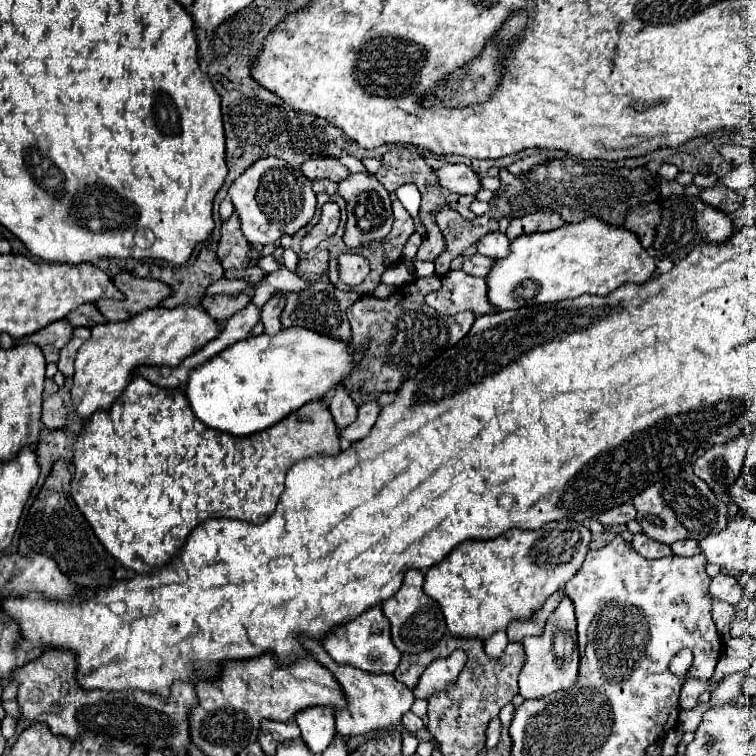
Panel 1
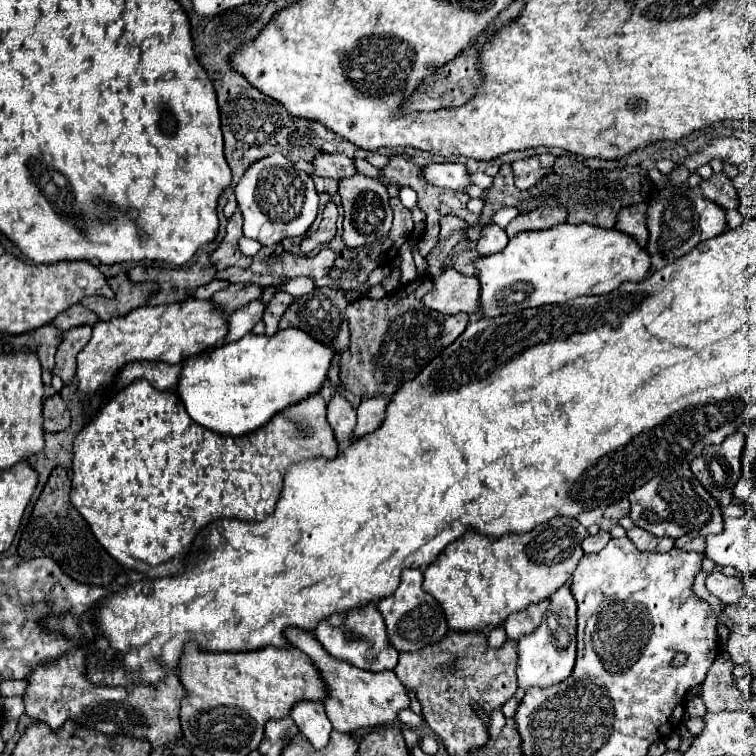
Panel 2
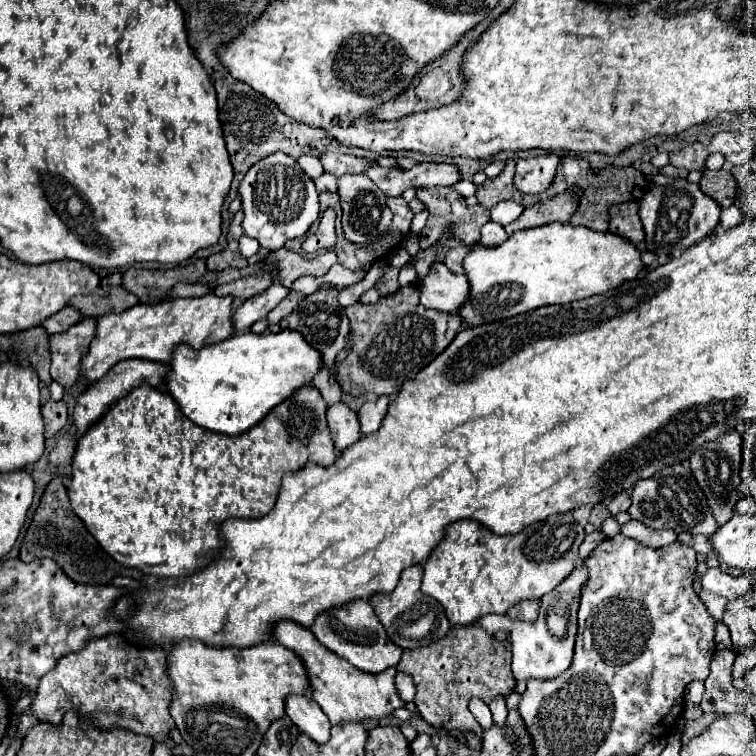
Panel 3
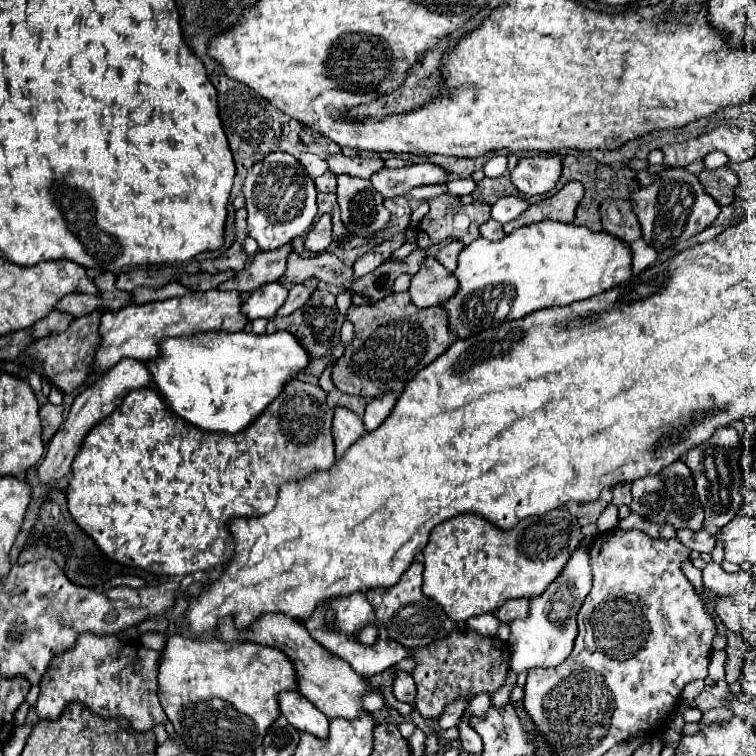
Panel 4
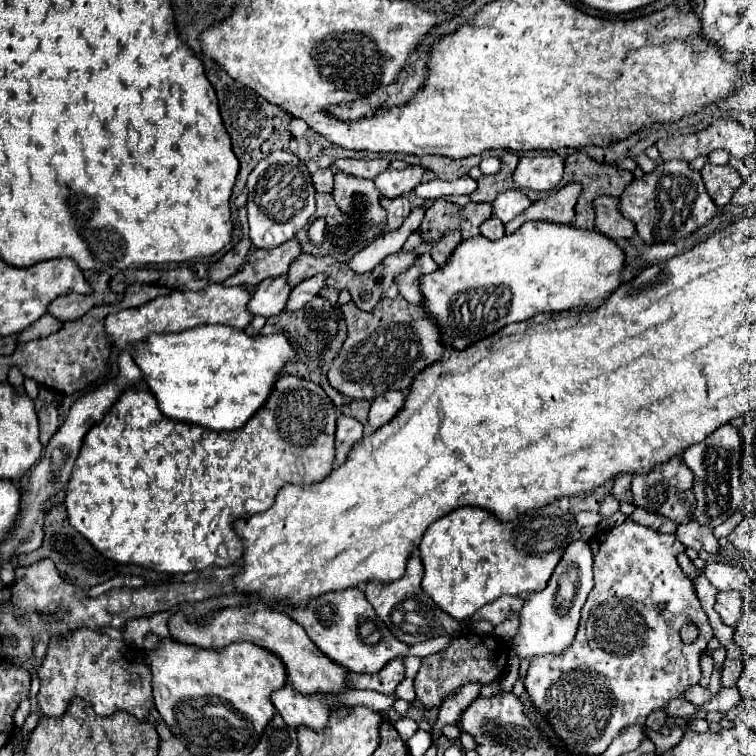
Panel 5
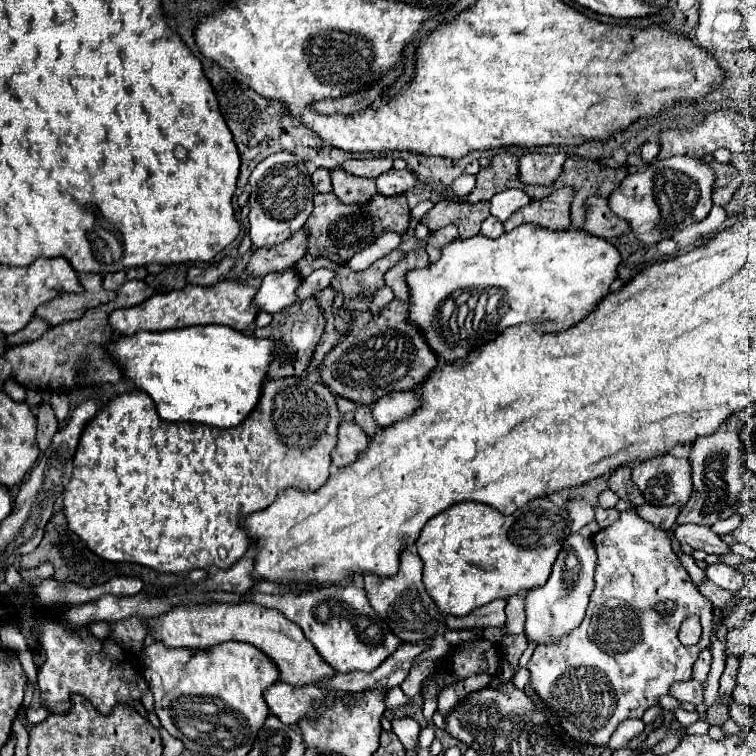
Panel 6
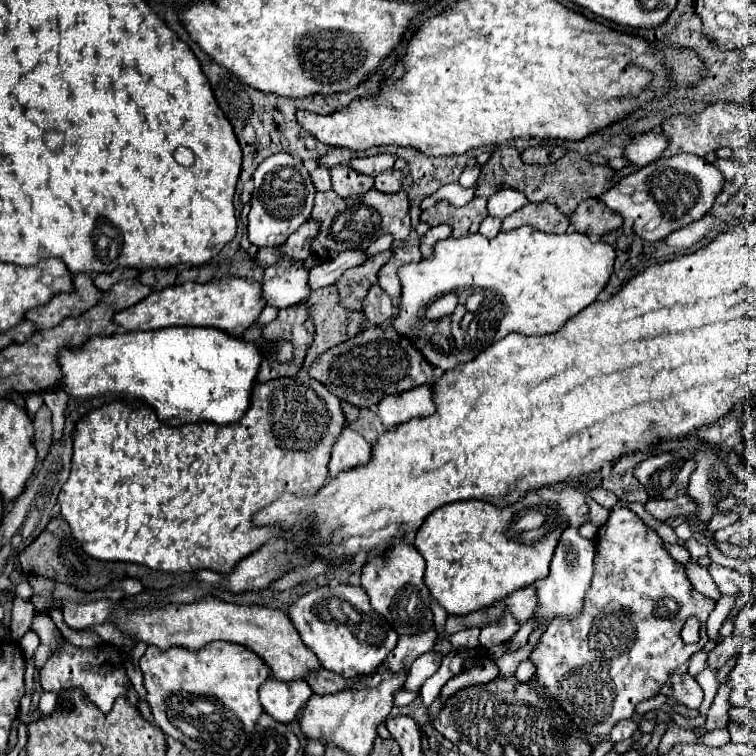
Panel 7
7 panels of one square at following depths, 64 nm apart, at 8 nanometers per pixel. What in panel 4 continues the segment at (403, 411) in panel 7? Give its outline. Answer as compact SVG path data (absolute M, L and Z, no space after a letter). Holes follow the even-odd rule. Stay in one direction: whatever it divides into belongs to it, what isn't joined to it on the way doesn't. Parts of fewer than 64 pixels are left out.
M388 392L384 396L378 396L376 400L372 400L366 406L366 412L364 412L364 418L362 418L366 432L376 430L388 418L388 414L394 408L394 402L396 402L396 394L394 392Z

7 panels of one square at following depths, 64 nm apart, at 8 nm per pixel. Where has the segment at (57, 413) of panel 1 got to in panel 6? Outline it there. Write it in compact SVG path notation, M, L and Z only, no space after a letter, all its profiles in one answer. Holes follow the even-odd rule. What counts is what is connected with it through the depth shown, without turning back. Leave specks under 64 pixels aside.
M42 404L38 410L36 410L36 418L38 418L38 446L42 450L46 450L50 446L50 440L52 436L58 432L58 420L56 420L56 414L52 410L50 404Z

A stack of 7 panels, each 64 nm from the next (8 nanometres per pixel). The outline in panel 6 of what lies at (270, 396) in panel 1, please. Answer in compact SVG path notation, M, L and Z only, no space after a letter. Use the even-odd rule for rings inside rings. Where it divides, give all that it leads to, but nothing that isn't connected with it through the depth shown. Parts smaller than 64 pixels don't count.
M188 326L166 332L138 332L108 344L112 358L118 360L124 374L144 390L156 404L162 420L168 422L200 422L212 428L234 428L256 408L262 386L268 378L272 360L278 356L274 338L256 338L236 332L228 326Z

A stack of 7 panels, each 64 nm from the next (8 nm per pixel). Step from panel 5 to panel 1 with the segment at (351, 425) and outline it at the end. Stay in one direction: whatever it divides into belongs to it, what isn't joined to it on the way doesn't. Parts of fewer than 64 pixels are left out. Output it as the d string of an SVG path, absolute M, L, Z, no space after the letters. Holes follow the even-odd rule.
M338 386L332 400L330 400L330 412L334 416L334 422L338 428L344 428L348 424L352 424L358 416L358 406L354 404L354 400L350 398L348 390L344 386Z

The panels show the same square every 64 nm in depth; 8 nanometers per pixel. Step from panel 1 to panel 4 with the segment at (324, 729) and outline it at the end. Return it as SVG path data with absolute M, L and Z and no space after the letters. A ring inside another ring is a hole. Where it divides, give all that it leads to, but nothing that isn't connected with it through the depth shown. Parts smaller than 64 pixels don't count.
M280 692L280 710L296 730L308 732L316 738L328 736L328 718L308 698L300 696L300 692Z

